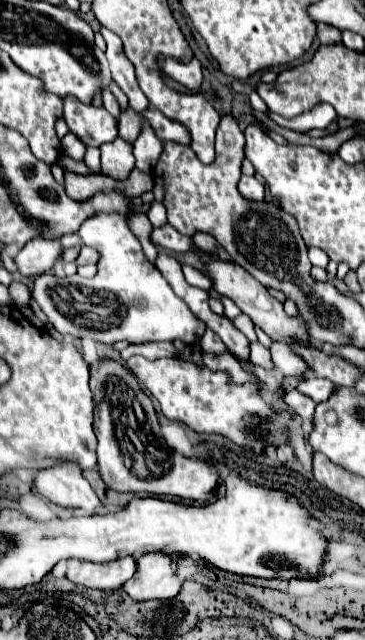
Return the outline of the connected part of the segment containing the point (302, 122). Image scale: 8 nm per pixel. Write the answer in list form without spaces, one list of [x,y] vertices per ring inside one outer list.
[[[319,104],[319,106],[315,106],[311,112],[305,112],[305,114],[297,116],[297,118],[291,118],[291,120],[285,120],[285,118],[273,114],[273,112],[267,112],[267,116],[269,116],[275,124],[279,124],[279,126],[283,126],[283,128],[297,130],[297,132],[307,132],[307,130],[311,130],[311,128],[321,128],[321,130],[323,130],[323,128],[327,128],[333,120],[337,120],[337,114],[335,114],[335,110],[333,110],[329,104]]]

